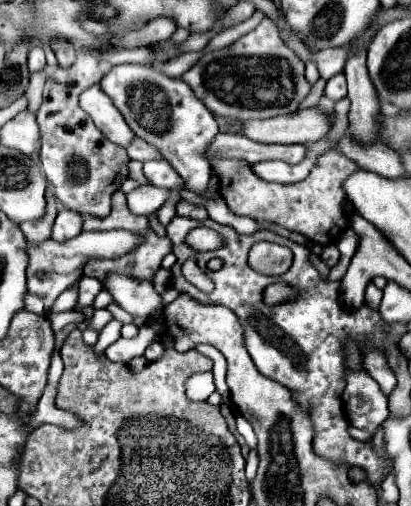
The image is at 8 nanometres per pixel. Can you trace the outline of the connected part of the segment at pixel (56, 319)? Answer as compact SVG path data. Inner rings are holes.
M74 310L61 313L51 313L49 314L49 320L51 321L51 327L54 333L60 331L69 323L86 322L85 316L81 312Z

